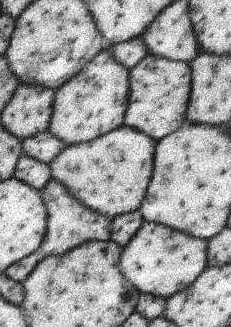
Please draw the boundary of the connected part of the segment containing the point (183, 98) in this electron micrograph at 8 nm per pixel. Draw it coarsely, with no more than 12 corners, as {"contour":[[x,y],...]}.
{"contour":[[149,55],[124,124],[161,141],[188,118],[192,66]]}

